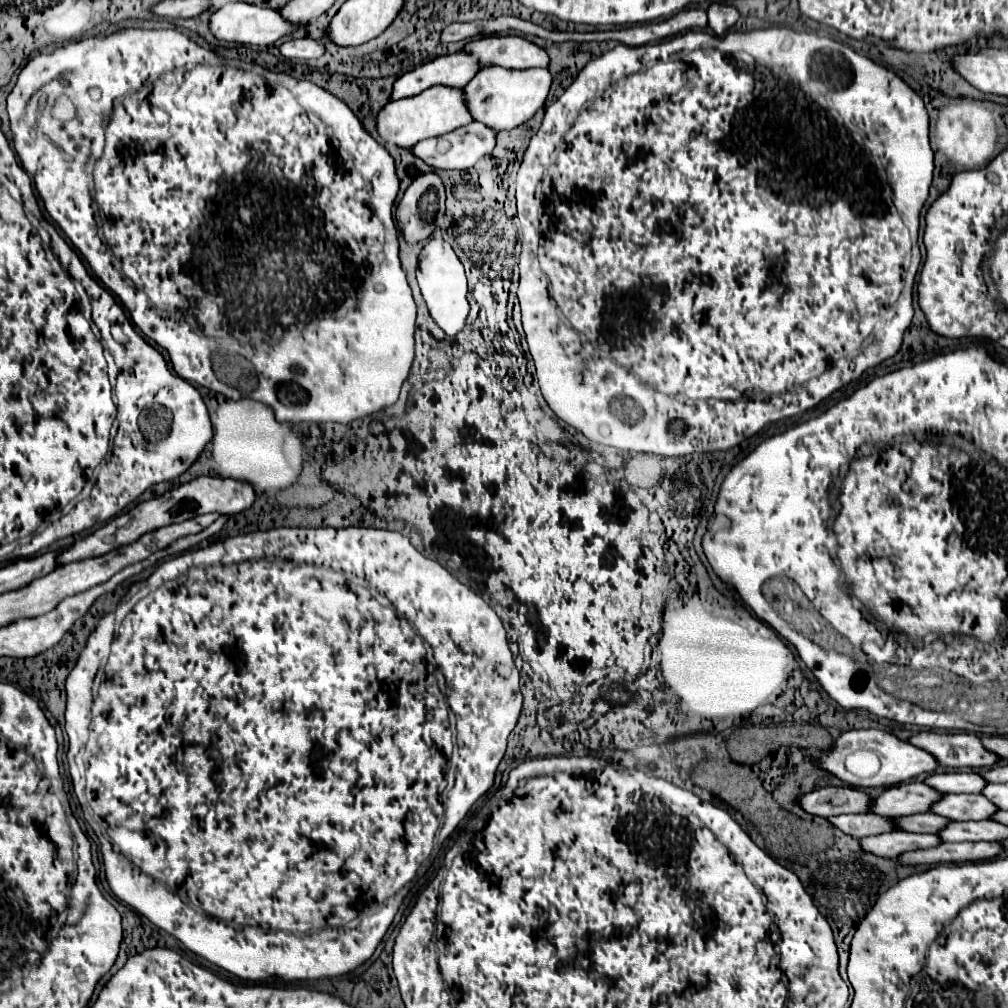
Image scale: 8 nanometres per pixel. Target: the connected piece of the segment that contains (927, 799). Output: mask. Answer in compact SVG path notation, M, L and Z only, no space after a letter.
M904 782L884 790L872 804L872 812L882 816L912 816L928 812L936 802L944 798L942 792L926 782Z

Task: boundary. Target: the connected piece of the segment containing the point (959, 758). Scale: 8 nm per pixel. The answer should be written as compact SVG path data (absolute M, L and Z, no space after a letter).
M922 732L910 738L912 744L936 754L942 766L948 768L992 768L1002 758L992 750L984 748L980 736L958 732L958 734L934 734Z

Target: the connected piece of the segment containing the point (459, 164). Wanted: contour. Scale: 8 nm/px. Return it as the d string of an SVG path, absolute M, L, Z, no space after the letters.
M472 122L468 126L456 128L454 132L422 140L412 148L412 152L434 170L466 170L474 166L482 156L488 156L494 150L494 146L496 146L496 130L492 130L482 122Z

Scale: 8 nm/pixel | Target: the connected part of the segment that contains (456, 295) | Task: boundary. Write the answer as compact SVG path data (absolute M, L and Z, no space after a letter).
M432 238L422 248L422 252L418 256L416 278L418 278L418 284L422 288L422 296L426 300L430 316L446 332L446 336L454 338L466 326L466 318L470 314L470 302L468 302L468 282L466 282L464 266L446 240Z

